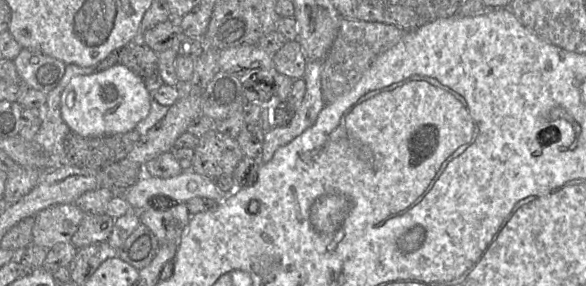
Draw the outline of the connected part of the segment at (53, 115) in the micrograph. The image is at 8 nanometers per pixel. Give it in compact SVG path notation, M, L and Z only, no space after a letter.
M67 64L58 85L47 95L46 115L33 142L49 155L60 159L60 164L67 164L63 163L64 139L71 132L61 116L61 94L73 76L90 75L98 72L100 71L95 66L82 67L76 64Z

